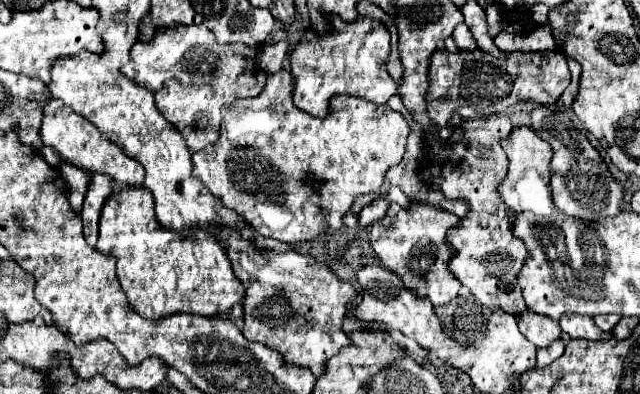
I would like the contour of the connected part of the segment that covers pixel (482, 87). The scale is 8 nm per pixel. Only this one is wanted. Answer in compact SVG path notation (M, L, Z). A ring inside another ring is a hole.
M479 49L457 53L435 53L429 61L429 89L427 113L437 127L447 127L449 119L459 107L471 107L481 115L501 113L505 107L519 101L537 105L555 103L571 81L565 55L559 51L545 53L511 53L507 59L497 59Z

